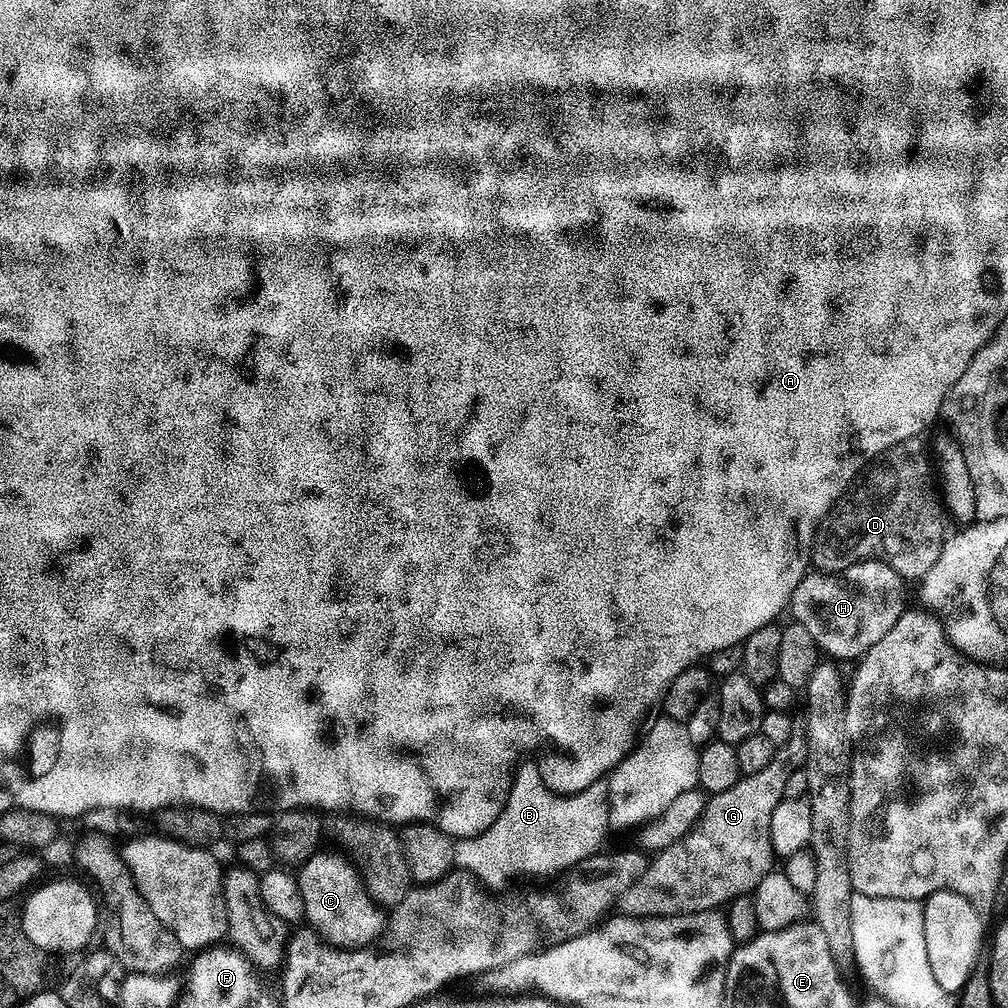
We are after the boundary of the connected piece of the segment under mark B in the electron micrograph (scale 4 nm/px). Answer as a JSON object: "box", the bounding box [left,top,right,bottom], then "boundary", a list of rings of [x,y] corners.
{"box":[452,762,610,890],"boundary":[[[535,762],[527,763],[521,763],[515,769],[508,797],[502,806],[502,814],[498,814],[498,818],[494,818],[494,822],[486,830],[482,830],[482,834],[465,836],[457,839],[452,845],[453,865],[459,871],[469,872],[488,890],[504,888],[511,880],[516,880],[519,876],[557,875],[556,877],[559,877],[567,873],[568,869],[575,864],[580,864],[586,858],[597,855],[601,851],[600,843],[603,842],[604,835],[610,832],[607,779],[594,782],[581,792],[563,796],[562,793],[552,792],[547,788]]]}

